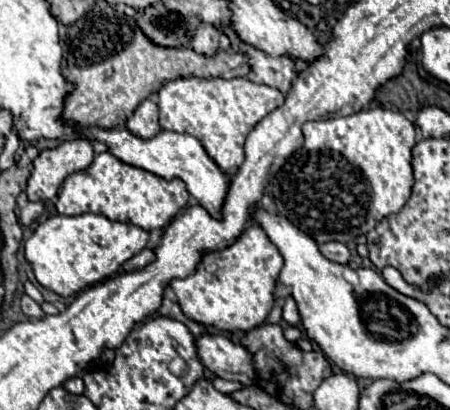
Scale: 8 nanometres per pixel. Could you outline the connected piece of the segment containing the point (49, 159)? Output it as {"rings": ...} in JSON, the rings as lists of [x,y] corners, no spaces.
{"rings":[[[73,138],[61,142],[57,148],[41,150],[39,156],[33,160],[33,170],[29,178],[29,198],[53,198],[57,196],[59,186],[63,180],[79,170],[91,166],[95,154],[89,140]]]}

